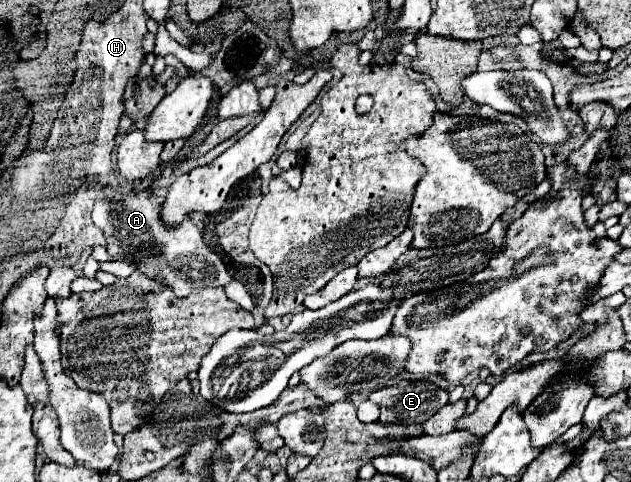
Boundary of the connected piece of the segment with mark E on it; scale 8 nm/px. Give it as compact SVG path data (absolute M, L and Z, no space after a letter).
M398 381L392 387L382 387L378 391L370 393L370 401L380 407L380 419L382 423L404 423L404 425L420 425L426 419L430 419L440 407L448 403L448 391L442 387L436 387L430 381Z

